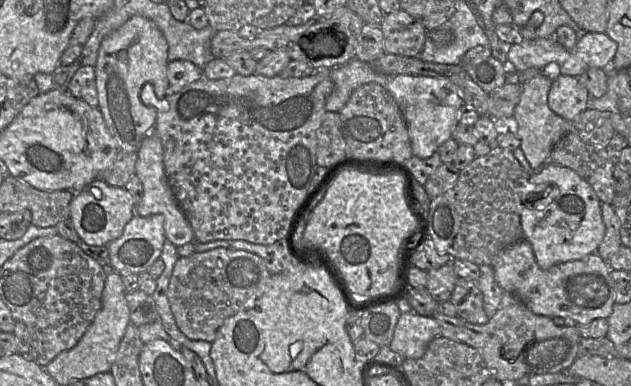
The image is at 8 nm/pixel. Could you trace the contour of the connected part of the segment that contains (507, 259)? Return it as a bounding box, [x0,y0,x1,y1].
[492,238,615,324]

